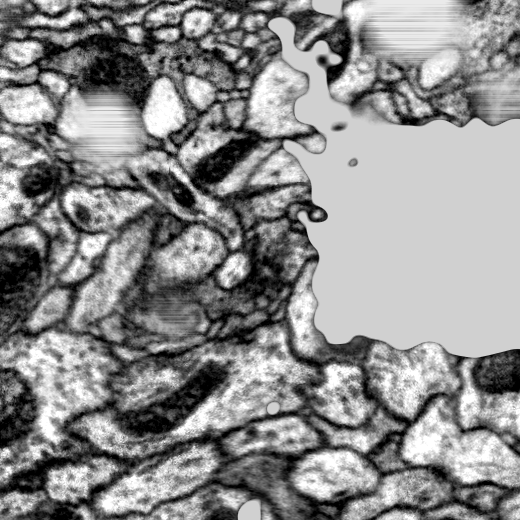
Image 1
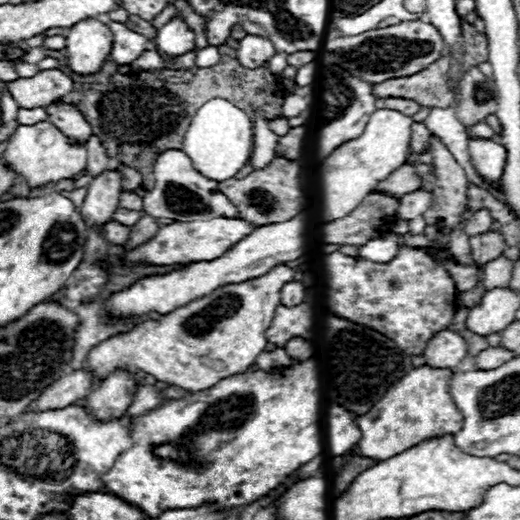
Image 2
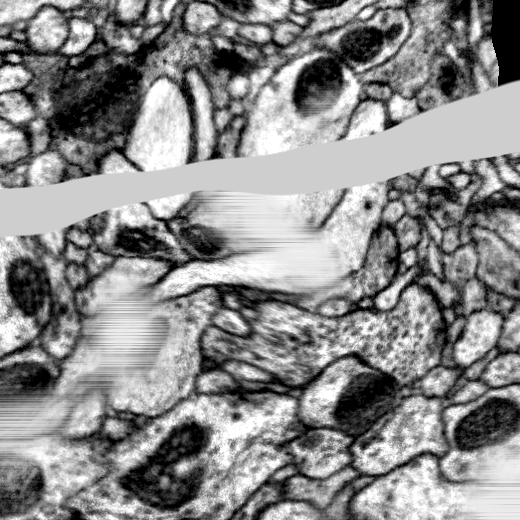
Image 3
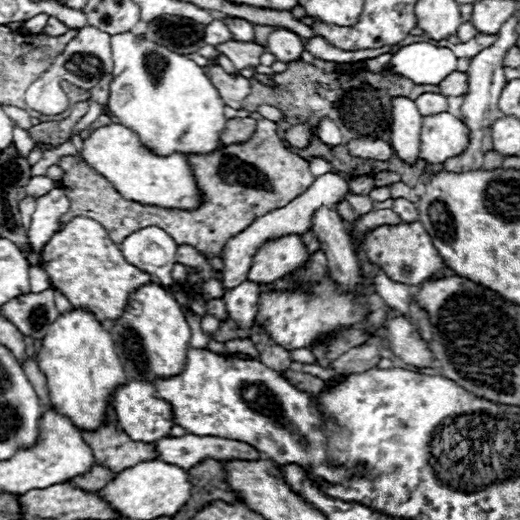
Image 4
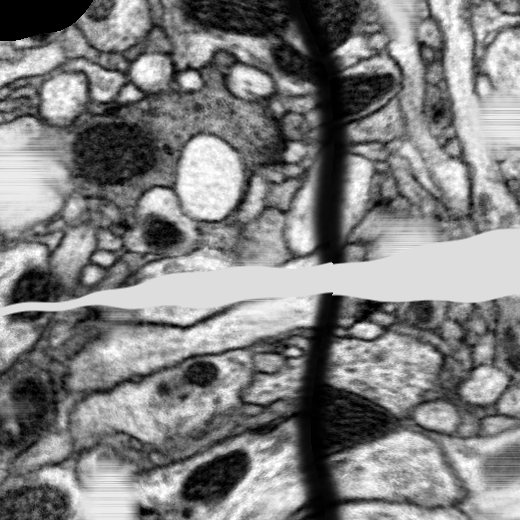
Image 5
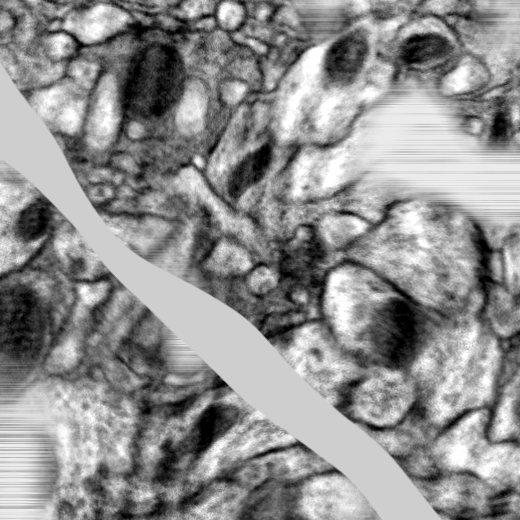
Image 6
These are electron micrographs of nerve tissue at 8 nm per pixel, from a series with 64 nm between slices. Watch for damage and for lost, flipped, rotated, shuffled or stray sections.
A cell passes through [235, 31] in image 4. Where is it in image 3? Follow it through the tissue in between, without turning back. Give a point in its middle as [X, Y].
[229, 29]

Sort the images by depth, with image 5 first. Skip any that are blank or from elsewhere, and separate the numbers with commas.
5, 2, 3, 1, 6, 4

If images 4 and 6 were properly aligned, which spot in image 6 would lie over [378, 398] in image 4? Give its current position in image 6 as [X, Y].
[103, 410]

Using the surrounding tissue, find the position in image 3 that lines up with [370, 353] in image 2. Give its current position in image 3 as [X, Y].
[373, 393]

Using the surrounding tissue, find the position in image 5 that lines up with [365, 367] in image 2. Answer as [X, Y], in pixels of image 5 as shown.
[336, 419]

